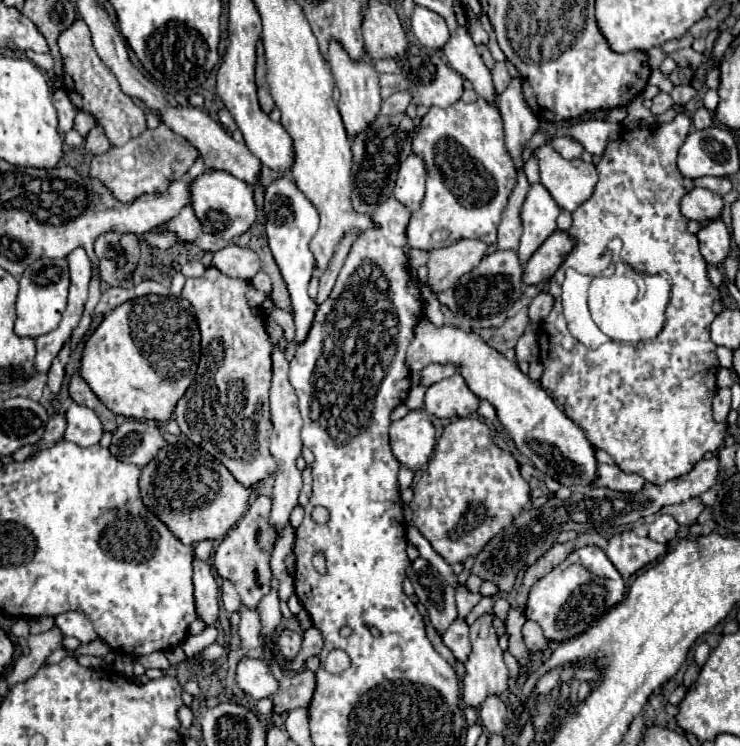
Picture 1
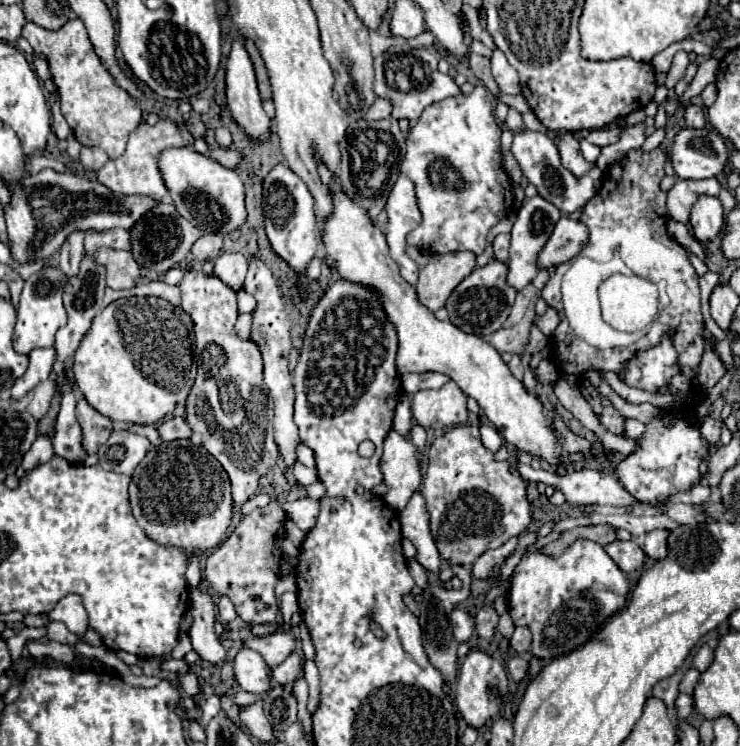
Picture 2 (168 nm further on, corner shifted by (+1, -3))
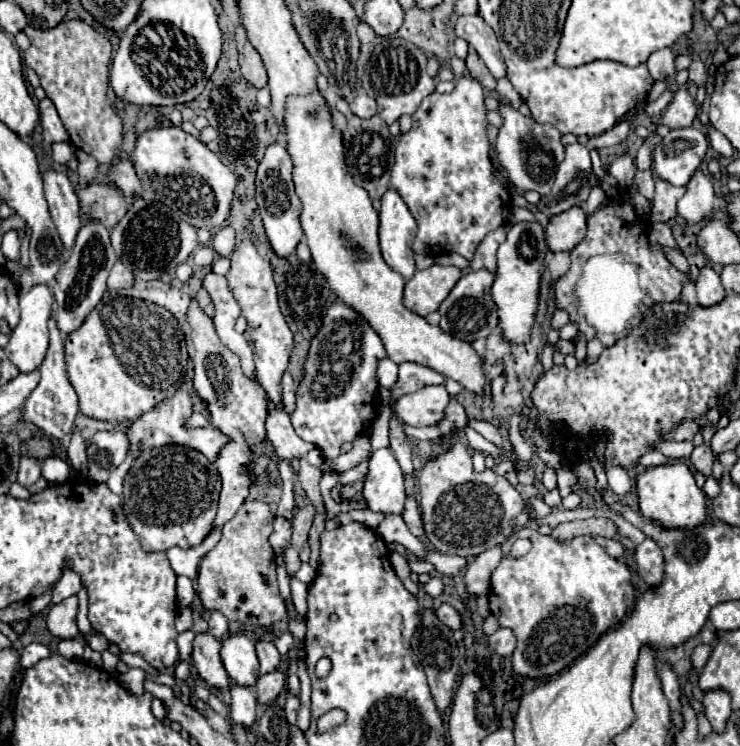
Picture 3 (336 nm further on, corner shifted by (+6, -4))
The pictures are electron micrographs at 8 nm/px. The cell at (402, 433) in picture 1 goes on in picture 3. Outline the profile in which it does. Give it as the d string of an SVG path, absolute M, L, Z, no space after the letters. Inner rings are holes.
M389 448L377 450L369 460L369 472L363 484L367 508L381 514L401 514L405 504L403 472Z

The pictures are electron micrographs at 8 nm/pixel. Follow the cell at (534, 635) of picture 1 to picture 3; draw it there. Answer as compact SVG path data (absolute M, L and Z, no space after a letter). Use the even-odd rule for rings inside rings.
M499 628L495 634L489 636L489 646L499 654L499 656L511 656L515 648L515 636L509 628Z

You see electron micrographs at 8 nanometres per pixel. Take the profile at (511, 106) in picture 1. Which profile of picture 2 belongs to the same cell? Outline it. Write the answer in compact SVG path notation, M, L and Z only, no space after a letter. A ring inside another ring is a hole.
M494 51L492 55L492 75L498 83L500 93L504 95L520 95L520 81L518 81L518 73L514 71L514 67L510 67L510 63L506 61L502 51Z

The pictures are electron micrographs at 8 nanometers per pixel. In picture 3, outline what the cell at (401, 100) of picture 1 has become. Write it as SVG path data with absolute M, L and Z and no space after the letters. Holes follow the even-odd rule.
M357 94L355 100L351 102L351 112L359 118L371 118L377 114L377 104L367 94Z

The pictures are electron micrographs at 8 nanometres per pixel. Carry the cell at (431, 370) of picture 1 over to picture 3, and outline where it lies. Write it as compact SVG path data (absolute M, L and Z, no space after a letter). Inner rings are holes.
M403 362L403 364L399 364L397 382L385 392L381 392L381 386L379 386L377 396L381 400L381 394L385 394L387 400L397 400L399 396L415 392L415 390L429 386L429 384L445 384L445 376L435 372L433 368L427 368L427 366L421 366L415 362Z

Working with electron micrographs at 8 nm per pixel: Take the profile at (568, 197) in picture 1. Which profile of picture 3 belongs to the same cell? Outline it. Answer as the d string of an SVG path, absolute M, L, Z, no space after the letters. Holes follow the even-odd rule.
M499 100L499 114L503 118L503 124L497 134L495 150L511 182L517 186L519 192L529 192L529 190L537 190L539 194L549 192L549 188L553 186L555 170L565 156L561 132L551 124L541 124L535 122L531 116L523 116L517 108L513 108L505 100Z

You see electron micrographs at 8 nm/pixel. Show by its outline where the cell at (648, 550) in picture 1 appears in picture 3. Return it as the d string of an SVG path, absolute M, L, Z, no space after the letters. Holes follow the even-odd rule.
M597 536L595 538L595 542L601 546L601 548L605 548L605 552L609 554L609 556L613 556L613 558L617 558L617 560L621 560L623 558L623 552L625 552L625 548L621 546L621 542L619 540L609 540L609 538L601 538L601 536Z

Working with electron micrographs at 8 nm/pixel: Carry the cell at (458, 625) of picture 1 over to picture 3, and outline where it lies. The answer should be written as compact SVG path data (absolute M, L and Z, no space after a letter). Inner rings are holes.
M439 604L439 606L435 608L435 614L437 614L437 618L439 618L445 626L449 626L451 630L461 628L461 616L459 616L459 612L457 612L453 606L449 606L449 604Z

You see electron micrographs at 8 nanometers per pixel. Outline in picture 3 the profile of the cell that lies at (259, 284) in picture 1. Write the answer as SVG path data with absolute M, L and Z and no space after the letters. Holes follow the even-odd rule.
M243 238L231 254L231 268L225 274L225 278L227 278L233 298L241 306L241 316L245 316L245 320L247 320L245 338L255 354L259 384L265 388L267 396L281 408L279 380L289 364L289 356L291 356L291 348L293 348L293 334L291 334L285 318L281 316L281 310L277 304L277 286L273 280L273 268L269 264L269 260L259 256L253 242Z

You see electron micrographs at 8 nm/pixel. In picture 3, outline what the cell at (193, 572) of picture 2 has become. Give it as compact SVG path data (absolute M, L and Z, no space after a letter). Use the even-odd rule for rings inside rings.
M179 576L177 578L177 604L179 606L189 606L195 598L195 590L193 584L187 576Z

